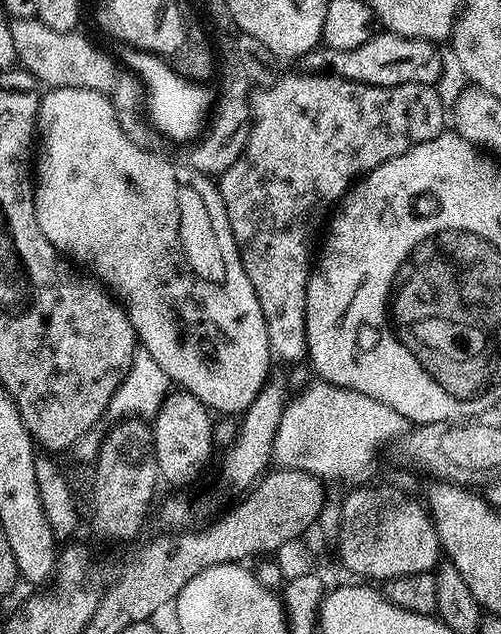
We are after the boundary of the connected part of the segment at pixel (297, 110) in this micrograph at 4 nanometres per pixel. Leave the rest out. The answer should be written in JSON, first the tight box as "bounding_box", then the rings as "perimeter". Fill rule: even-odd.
{"bounding_box":[219,73,447,365],"perimeter":[[[296,73],[297,75],[282,74],[275,85],[270,87],[257,87],[253,96],[248,96],[249,114],[253,120],[253,127],[249,131],[249,140],[245,152],[237,158],[235,165],[227,168],[219,177],[219,190],[221,200],[227,209],[227,221],[231,225],[231,233],[235,237],[237,252],[241,258],[243,269],[247,273],[247,281],[251,281],[251,289],[255,289],[255,297],[259,297],[259,309],[263,309],[263,321],[267,325],[267,341],[270,352],[277,355],[289,365],[306,358],[309,353],[307,345],[307,329],[305,328],[305,306],[307,305],[307,285],[309,273],[315,263],[315,244],[319,239],[319,232],[323,224],[330,218],[329,206],[340,204],[345,192],[357,182],[358,179],[374,171],[379,165],[391,161],[391,157],[399,157],[407,153],[415,145],[423,141],[431,141],[435,136],[442,134],[447,127],[447,103],[441,100],[436,86],[427,83],[408,83],[394,87],[372,87],[366,83],[356,83],[338,75],[324,73]]]}

